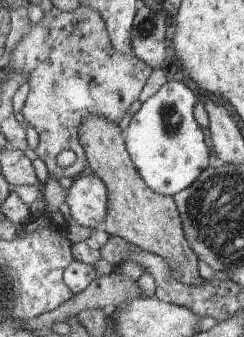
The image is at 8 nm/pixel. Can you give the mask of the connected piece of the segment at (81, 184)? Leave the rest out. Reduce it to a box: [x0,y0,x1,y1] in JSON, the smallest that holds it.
[65,172,109,230]

